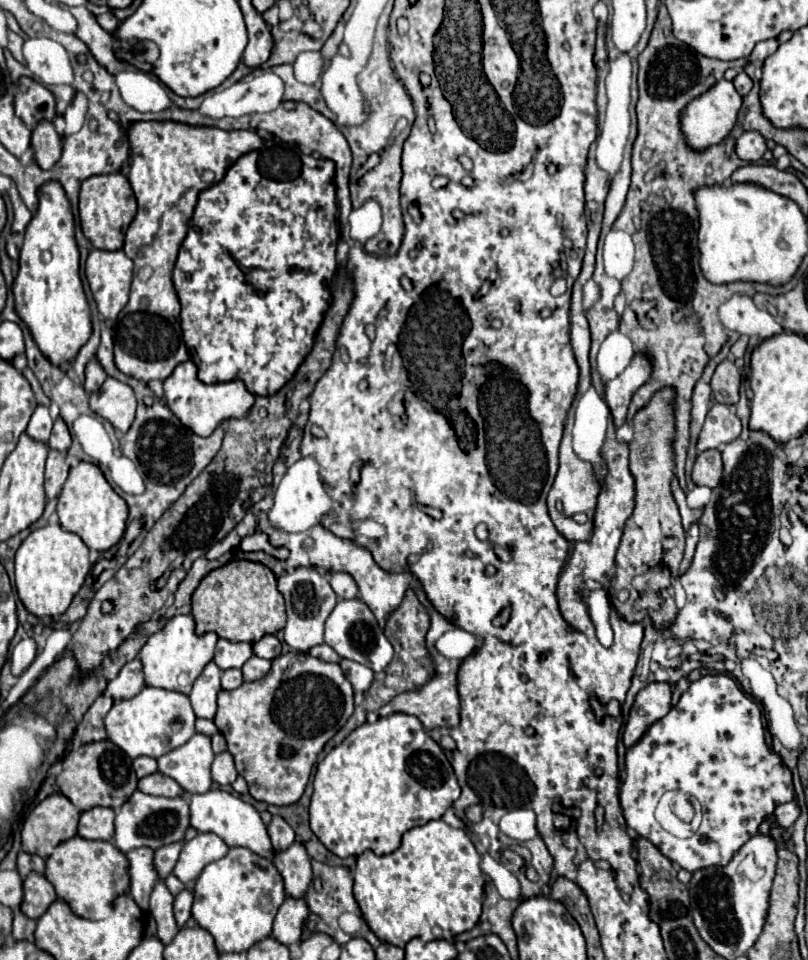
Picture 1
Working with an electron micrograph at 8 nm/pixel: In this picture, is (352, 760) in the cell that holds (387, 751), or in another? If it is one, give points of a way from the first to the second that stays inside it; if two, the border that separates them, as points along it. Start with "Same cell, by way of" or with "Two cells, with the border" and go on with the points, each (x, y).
Same cell, by way of (370, 760)

